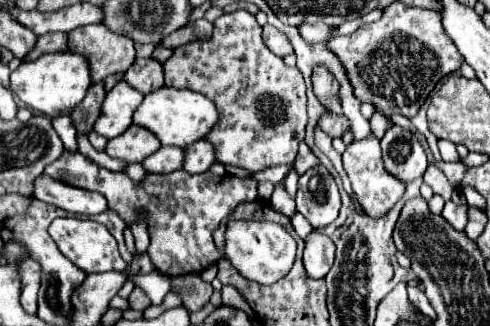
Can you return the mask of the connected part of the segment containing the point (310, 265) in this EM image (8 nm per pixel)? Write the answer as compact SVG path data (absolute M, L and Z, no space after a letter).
M310 232L306 238L304 248L304 268L306 274L314 280L324 278L334 260L334 246L332 240L320 232Z

